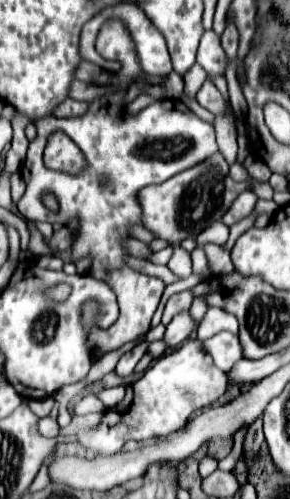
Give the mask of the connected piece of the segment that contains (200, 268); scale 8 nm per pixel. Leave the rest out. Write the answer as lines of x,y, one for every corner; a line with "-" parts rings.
197,247
197,249
191,253
191,259
193,259
193,273
205,275
205,273
207,273
207,257
205,257
205,251

